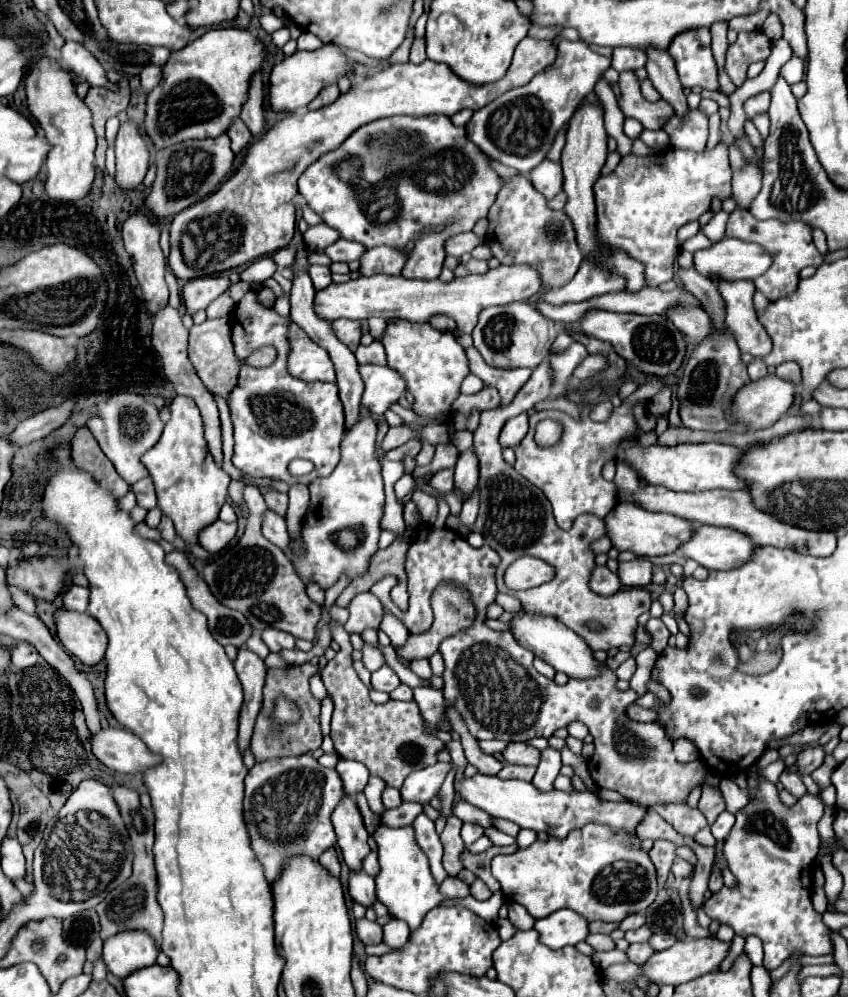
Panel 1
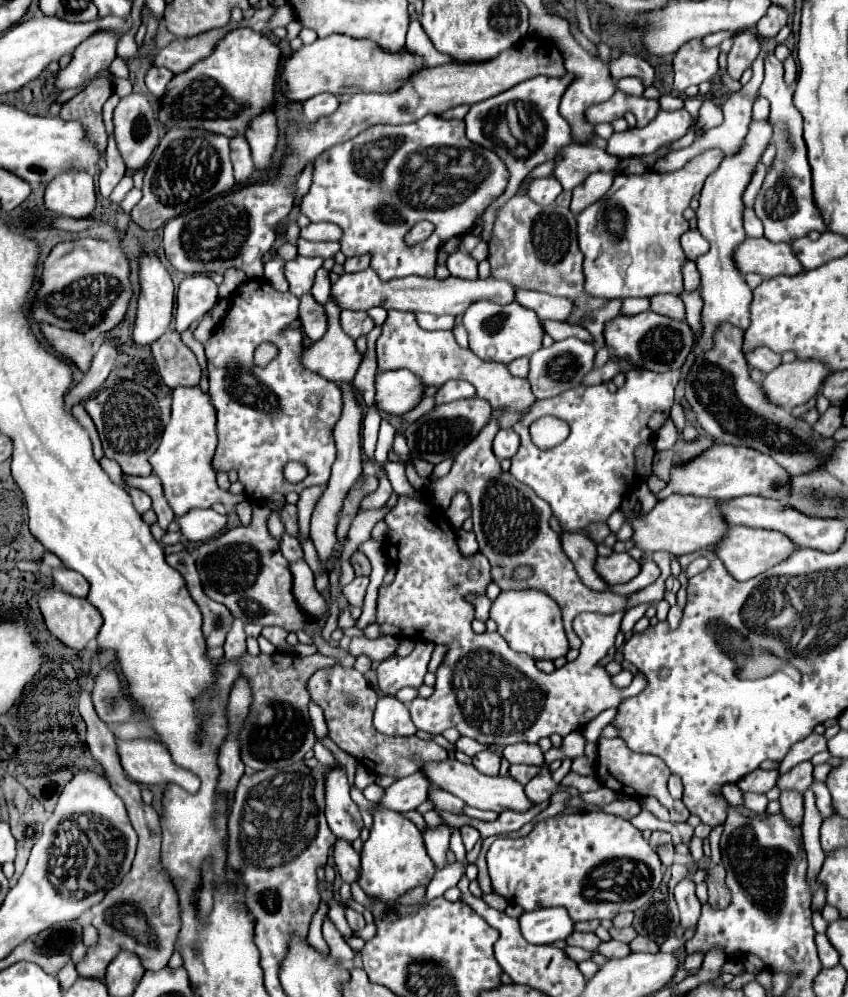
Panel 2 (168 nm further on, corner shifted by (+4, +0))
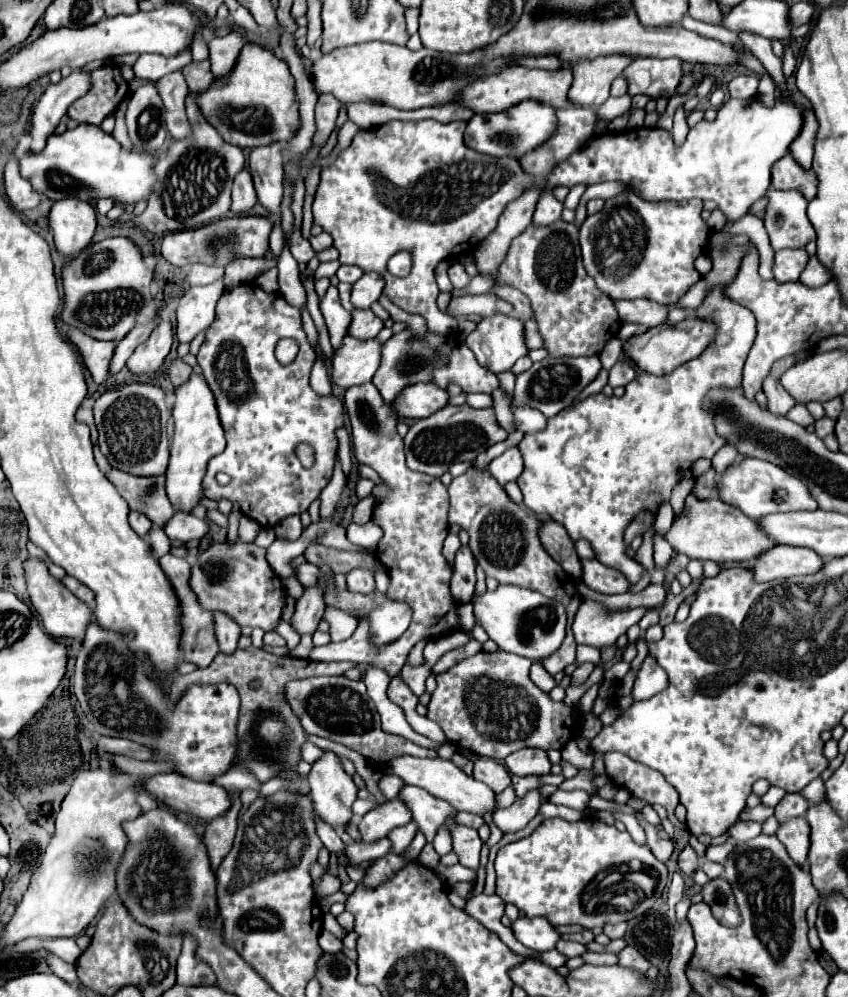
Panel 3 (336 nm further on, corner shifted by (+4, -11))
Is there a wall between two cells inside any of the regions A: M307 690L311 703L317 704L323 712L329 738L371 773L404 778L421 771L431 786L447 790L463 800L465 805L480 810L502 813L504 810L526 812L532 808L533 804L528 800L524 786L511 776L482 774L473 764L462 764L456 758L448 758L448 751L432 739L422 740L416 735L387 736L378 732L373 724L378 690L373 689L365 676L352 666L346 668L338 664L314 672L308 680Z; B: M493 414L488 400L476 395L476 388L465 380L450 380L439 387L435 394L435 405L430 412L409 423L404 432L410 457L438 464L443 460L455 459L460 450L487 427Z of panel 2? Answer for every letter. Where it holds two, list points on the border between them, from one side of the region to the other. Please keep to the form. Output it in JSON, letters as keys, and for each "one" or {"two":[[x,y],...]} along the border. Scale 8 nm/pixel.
{"A":{"two":[[447,758],[424,761],[420,765],[420,770]]},"B":{"two":[[476,396],[455,400],[435,405]]}}

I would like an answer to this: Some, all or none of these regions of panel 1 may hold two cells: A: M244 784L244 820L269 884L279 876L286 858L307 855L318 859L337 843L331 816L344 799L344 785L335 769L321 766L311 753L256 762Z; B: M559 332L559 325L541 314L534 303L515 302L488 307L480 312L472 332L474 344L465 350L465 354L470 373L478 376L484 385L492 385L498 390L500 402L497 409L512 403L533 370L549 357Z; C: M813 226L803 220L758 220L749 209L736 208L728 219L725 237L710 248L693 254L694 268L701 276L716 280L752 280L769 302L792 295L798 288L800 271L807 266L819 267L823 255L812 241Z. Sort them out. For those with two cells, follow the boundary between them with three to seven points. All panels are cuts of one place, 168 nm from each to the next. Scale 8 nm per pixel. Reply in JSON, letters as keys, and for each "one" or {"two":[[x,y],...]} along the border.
{"A":"one","B":{"two":[[473,345],[481,355],[481,358],[492,367],[527,367],[532,370]]},"C":{"two":[[725,237],[736,237],[744,241],[755,242],[771,258],[771,264],[754,281]]}}

